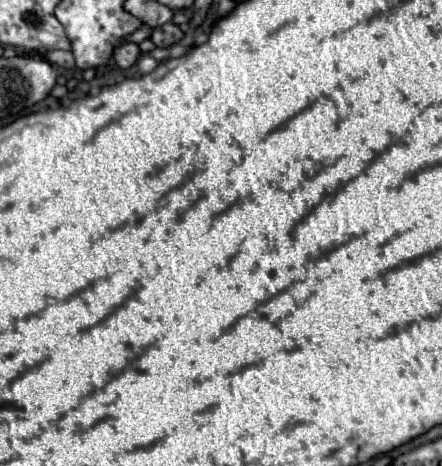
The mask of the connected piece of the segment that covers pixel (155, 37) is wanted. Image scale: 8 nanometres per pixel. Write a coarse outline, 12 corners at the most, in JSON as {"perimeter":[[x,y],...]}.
{"perimeter":[[175,23],[153,29],[155,47],[169,47],[183,39]]}

